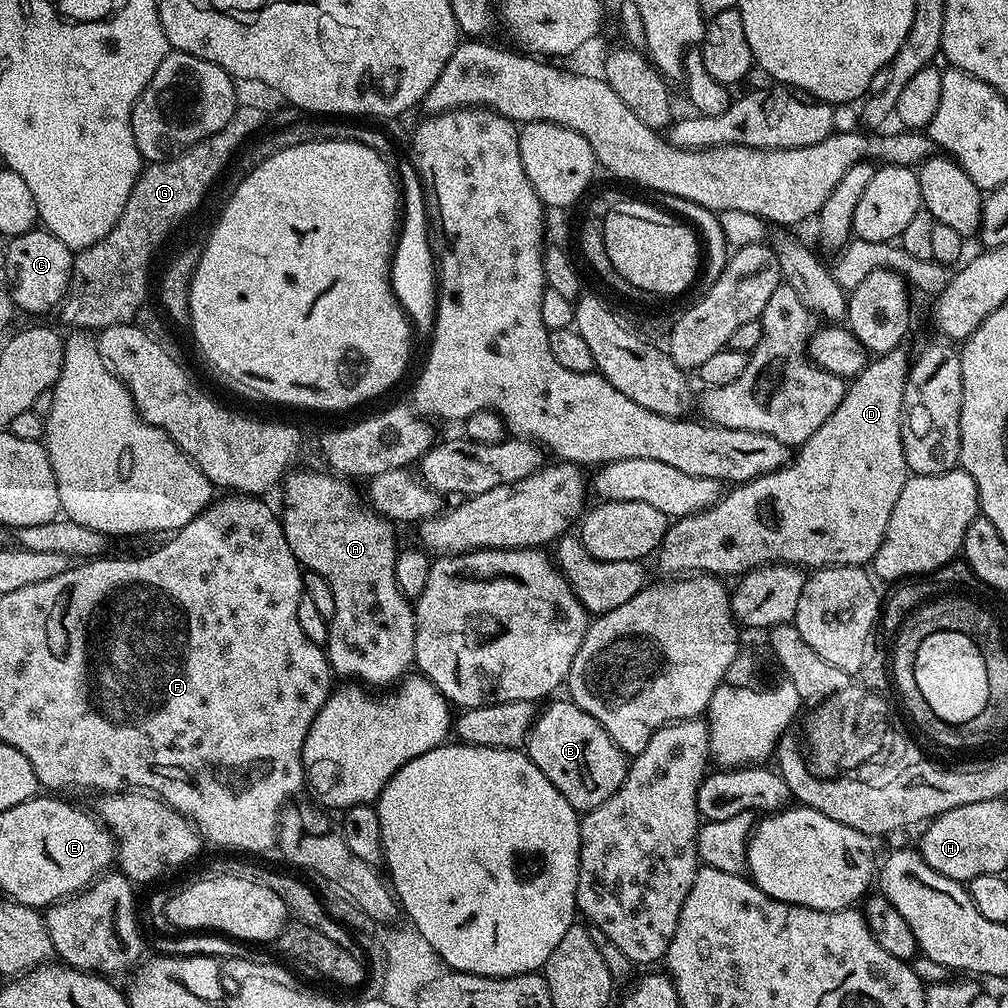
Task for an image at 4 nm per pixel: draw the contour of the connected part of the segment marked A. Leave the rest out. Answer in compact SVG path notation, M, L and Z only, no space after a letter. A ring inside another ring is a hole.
M328 470L296 471L289 471L282 484L284 496L288 499L288 505L282 511L282 523L286 542L290 542L290 550L296 561L307 571L322 574L322 578L330 582L330 590L334 590L336 612L328 621L326 645L329 665L337 677L344 676L340 678L347 678L373 689L380 688L383 684L395 685L409 675L416 662L416 614L413 605L402 594L398 578L394 578L398 545L396 532L392 529L395 528L393 521L385 520L365 503L361 493L360 496L356 493L356 488L352 485L355 483Z

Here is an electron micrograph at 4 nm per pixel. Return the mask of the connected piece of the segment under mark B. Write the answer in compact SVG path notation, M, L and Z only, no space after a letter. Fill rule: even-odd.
M553 699L548 702L553 704L545 703L545 708L539 709L532 729L528 731L526 755L542 774L546 774L546 778L550 778L558 794L562 794L577 813L583 814L602 806L610 794L619 790L628 777L630 760L597 720L590 718L590 714L572 699L563 699Z

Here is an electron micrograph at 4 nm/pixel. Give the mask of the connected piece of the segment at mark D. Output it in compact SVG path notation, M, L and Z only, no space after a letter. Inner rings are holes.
M904 346L896 347L884 355L877 355L860 371L860 375L845 387L842 402L838 402L838 410L818 426L810 438L795 449L794 455L784 467L774 470L770 474L762 474L753 480L746 480L742 484L729 487L721 495L716 504L700 513L692 516L684 516L680 519L673 519L668 525L668 533L659 546L658 557L660 556L660 568L669 577L676 578L681 574L707 574L721 578L739 577L745 572L751 572L753 568L760 568L763 564L794 564L804 570L819 570L822 568L847 568L849 566L867 565L878 554L878 546L882 546L882 538L886 534L886 526L890 526L890 514L898 503L898 494L902 494L902 486L906 486L909 478L908 467L906 466L906 454L902 446L902 405L904 402L904 383L908 377L910 367L910 352Z

